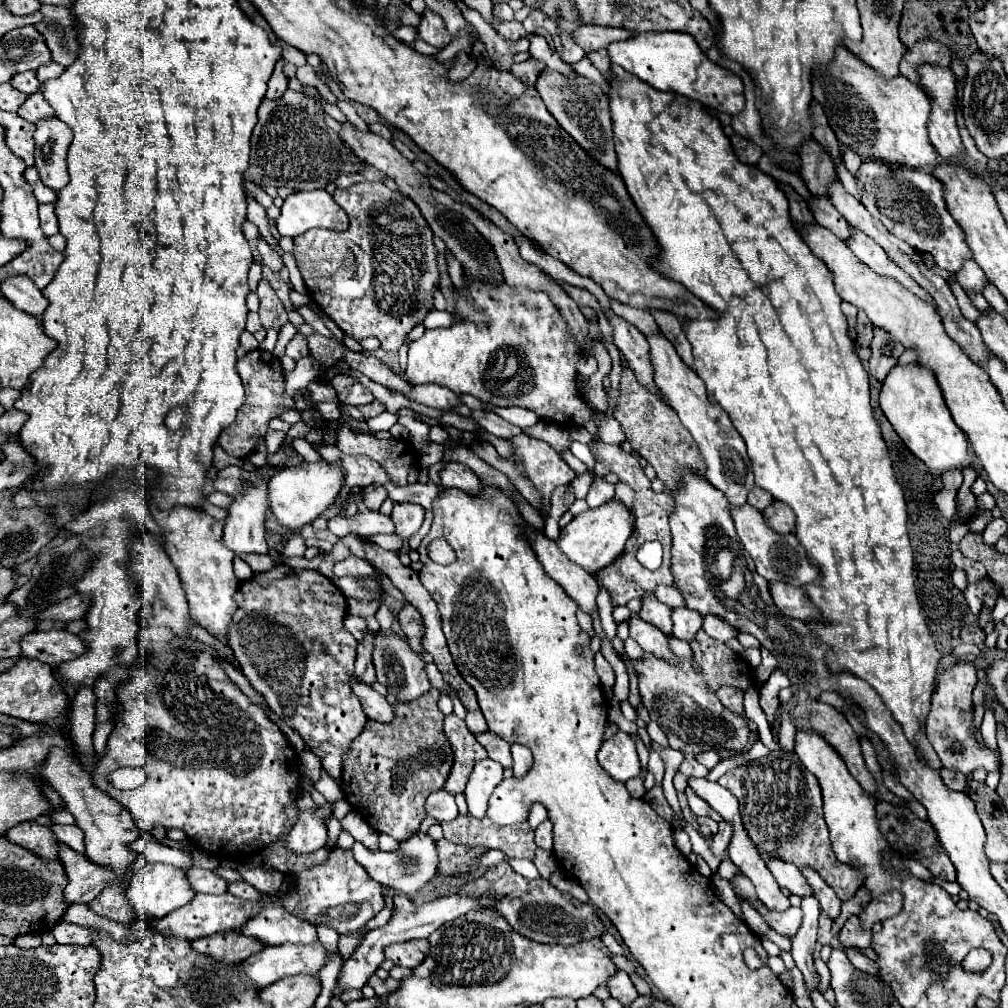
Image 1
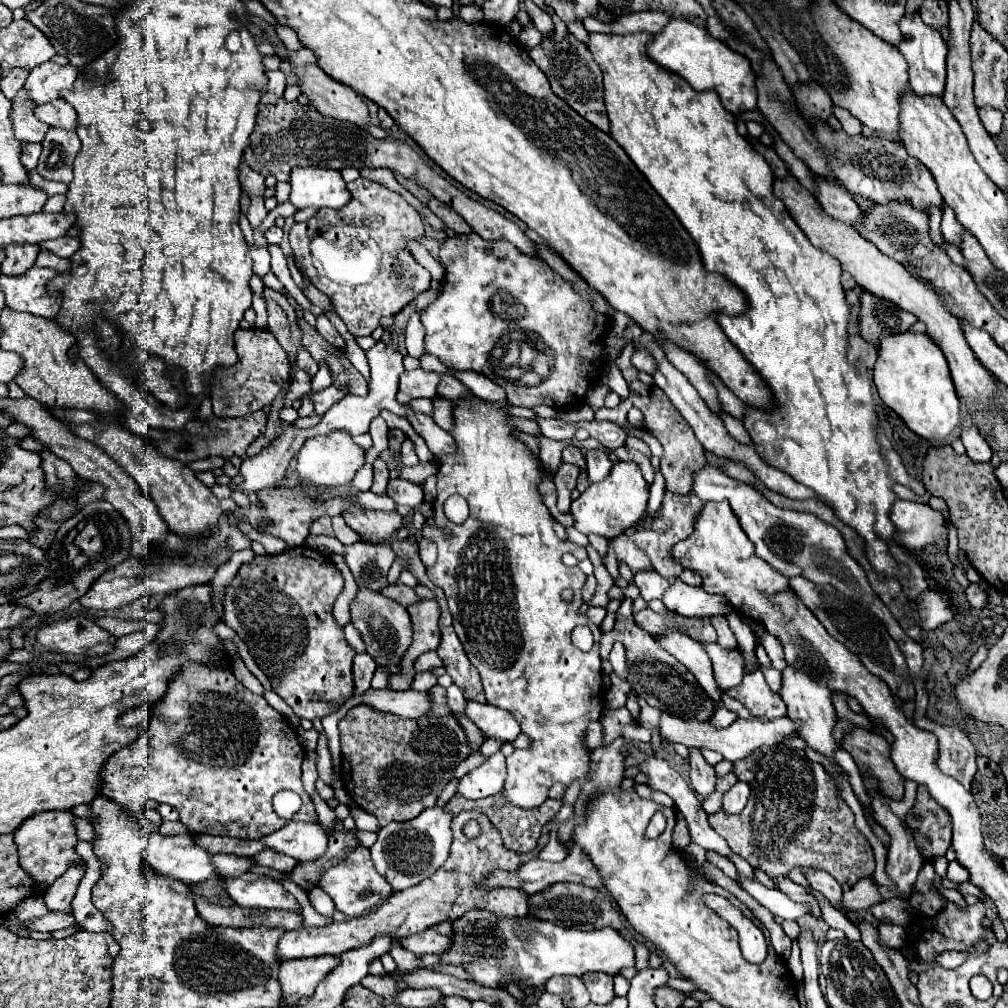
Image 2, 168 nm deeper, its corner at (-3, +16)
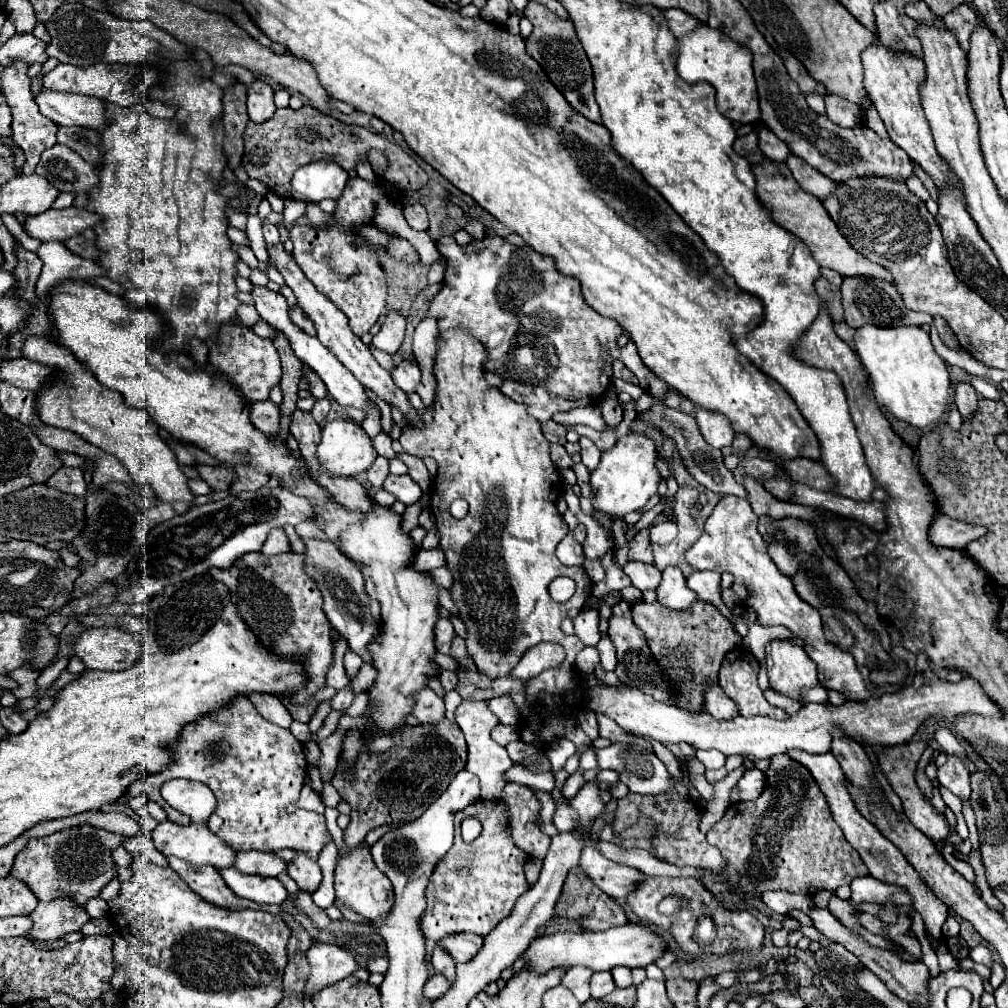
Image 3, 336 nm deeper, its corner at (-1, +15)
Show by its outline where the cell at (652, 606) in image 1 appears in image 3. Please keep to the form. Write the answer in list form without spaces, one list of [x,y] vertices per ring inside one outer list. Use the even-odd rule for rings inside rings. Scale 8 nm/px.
[[[629,561],[625,567],[623,567],[625,575],[633,581],[633,585],[639,589],[639,591],[645,591],[645,589],[657,589],[659,581],[661,581],[661,571],[655,569],[653,565],[647,565],[647,563],[639,563],[639,561]]]

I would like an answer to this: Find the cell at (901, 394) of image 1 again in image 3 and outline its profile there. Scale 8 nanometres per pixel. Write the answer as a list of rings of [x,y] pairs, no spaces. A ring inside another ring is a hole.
[[[867,325],[855,331],[855,351],[871,377],[871,391],[879,405],[919,429],[941,421],[949,401],[949,373],[921,327],[879,329]]]

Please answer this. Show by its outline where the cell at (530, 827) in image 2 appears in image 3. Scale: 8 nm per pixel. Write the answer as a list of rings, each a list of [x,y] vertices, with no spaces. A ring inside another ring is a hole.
[[[507,783],[501,799],[509,807],[509,827],[515,839],[515,845],[535,859],[547,855],[551,837],[547,837],[537,825],[535,817],[541,811],[541,805],[533,791],[521,783]]]

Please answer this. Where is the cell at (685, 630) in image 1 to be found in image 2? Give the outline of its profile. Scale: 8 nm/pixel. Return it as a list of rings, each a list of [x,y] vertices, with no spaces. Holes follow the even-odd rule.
[[[673,580],[669,590],[663,596],[663,604],[685,618],[705,618],[705,616],[725,616],[731,612],[731,606],[723,596],[707,594],[703,588],[687,586],[679,580]]]

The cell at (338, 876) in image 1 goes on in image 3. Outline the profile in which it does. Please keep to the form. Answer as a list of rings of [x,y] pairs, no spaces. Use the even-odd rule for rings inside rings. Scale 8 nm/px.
[[[357,847],[339,853],[339,865],[335,867],[335,895],[345,907],[363,915],[365,919],[379,919],[387,915],[393,907],[393,887],[391,881],[377,869],[367,847]]]

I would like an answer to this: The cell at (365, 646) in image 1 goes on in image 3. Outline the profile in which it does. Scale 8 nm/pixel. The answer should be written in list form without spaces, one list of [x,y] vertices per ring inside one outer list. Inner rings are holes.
[[[345,687],[345,689],[341,689],[341,691],[337,691],[337,695],[331,699],[331,709],[335,709],[335,711],[345,711],[351,703],[353,703],[353,691],[351,691],[351,687]]]

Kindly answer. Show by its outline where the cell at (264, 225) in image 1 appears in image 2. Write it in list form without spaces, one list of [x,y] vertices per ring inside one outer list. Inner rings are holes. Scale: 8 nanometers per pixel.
[[[245,162],[239,166],[239,182],[241,190],[249,194],[249,198],[265,198],[265,178],[257,172],[253,172]]]

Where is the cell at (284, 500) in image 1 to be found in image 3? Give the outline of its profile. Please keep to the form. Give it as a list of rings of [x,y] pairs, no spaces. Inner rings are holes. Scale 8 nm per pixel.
[[[349,419],[329,421],[321,433],[323,439],[317,447],[317,459],[335,475],[355,477],[367,471],[375,457],[379,457],[365,429]]]

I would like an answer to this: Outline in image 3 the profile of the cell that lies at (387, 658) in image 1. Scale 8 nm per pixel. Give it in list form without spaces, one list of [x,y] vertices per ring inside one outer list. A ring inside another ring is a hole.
[[[303,539],[305,543],[305,569],[309,577],[315,579],[323,595],[323,613],[331,621],[331,625],[347,639],[351,651],[355,651],[365,663],[371,663],[371,655],[367,651],[367,643],[371,637],[379,633],[379,603],[373,601],[363,589],[363,575],[359,567],[339,551],[339,547],[331,541]]]

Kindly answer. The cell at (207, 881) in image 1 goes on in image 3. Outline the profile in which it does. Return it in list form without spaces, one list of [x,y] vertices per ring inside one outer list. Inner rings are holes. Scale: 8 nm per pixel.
[[[247,851],[247,853],[237,853],[235,867],[239,871],[251,869],[251,875],[261,875],[261,877],[279,877],[283,871],[287,871],[287,861],[277,857],[275,853],[263,853],[263,851]]]

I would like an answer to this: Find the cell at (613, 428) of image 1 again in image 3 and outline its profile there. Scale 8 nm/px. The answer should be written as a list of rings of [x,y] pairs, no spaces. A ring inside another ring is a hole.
[[[441,237],[437,241],[437,249],[447,259],[449,267],[443,279],[443,289],[429,307],[429,315],[437,317],[441,331],[461,327],[475,339],[479,339],[489,353],[487,365],[491,365],[493,373],[499,373],[505,379],[501,391],[513,401],[525,403],[529,415],[537,421],[549,421],[559,411],[593,405],[611,385],[611,363],[617,359],[619,349],[621,361],[635,373],[635,377],[639,379],[639,387],[643,391],[649,391],[657,399],[665,397],[669,389],[667,383],[645,367],[645,363],[637,355],[635,343],[629,341],[625,347],[617,347],[617,337],[623,333],[621,325],[589,307],[581,297],[579,281],[561,275],[555,267],[553,257],[533,251],[529,245],[515,247],[503,237],[485,237],[483,241],[467,245],[459,245],[453,237]]]

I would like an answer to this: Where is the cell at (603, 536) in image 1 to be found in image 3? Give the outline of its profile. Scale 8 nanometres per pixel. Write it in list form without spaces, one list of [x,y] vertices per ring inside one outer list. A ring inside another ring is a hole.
[[[629,433],[627,437],[619,437],[613,449],[601,453],[597,469],[591,471],[591,487],[595,495],[593,509],[603,511],[611,517],[615,515],[625,517],[629,511],[641,509],[649,501],[649,497],[657,493],[657,485],[661,481],[655,461],[657,461],[657,449],[649,437],[641,433]]]

